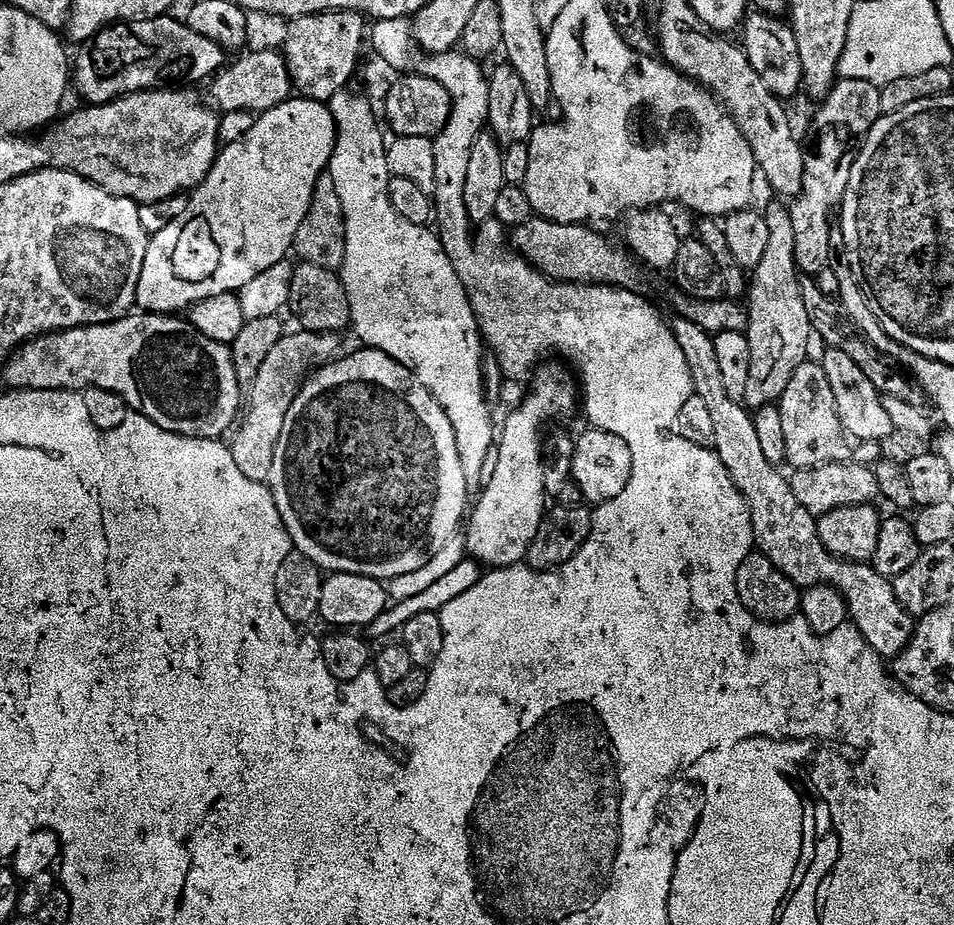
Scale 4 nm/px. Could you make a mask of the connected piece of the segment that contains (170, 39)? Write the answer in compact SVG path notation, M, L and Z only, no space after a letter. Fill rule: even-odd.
M171 15L159 16L153 20L133 20L131 22L117 22L103 28L97 36L92 37L79 49L80 57L74 60L74 88L85 96L87 103L92 106L109 104L111 100L134 92L155 89L164 86L167 80L185 80L185 85L196 86L199 80L207 81L215 77L221 68L225 67L225 49L210 42L210 38L202 38L194 30L188 28L187 23L172 20Z

